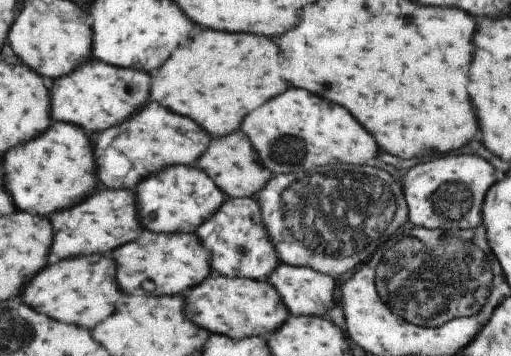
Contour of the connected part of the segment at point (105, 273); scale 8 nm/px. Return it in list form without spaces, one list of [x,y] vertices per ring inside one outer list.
[[[106,254],[52,261],[25,285],[25,303],[61,323],[93,329],[97,323],[105,321],[111,311],[115,311],[115,303],[123,299],[123,293],[115,281],[115,265],[115,258]]]

